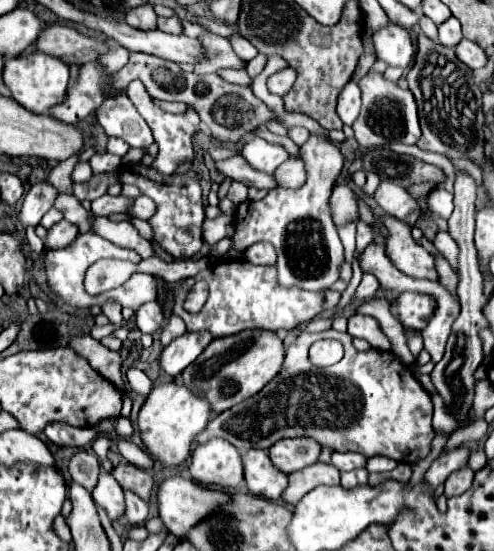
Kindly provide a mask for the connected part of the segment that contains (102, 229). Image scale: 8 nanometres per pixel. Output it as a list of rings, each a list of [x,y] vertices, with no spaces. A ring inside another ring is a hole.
[[[95,217],[93,219],[93,231],[97,235],[121,245],[121,247],[129,247],[129,249],[137,251],[143,259],[149,259],[155,255],[153,245],[147,239],[143,239],[129,221],[113,223],[107,217]]]

